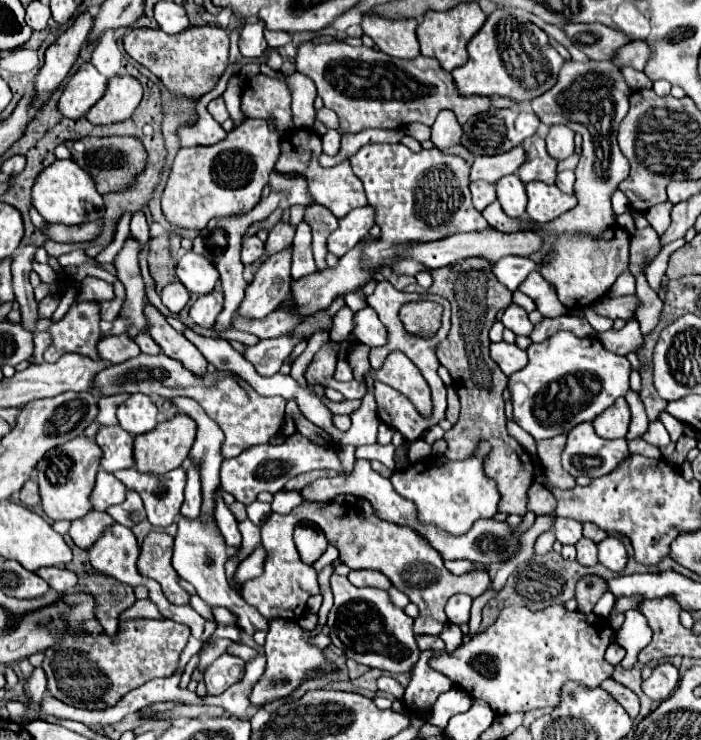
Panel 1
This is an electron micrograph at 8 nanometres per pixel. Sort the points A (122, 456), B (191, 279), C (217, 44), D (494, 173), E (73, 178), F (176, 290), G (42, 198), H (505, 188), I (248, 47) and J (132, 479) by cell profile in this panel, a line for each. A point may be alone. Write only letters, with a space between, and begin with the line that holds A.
A
B
C
D
E G
F
H
I
J

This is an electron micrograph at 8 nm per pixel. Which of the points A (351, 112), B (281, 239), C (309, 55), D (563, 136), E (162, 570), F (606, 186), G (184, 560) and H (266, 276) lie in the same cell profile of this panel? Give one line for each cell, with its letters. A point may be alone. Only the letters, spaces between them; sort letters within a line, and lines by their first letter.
A C
B
D
E
F
G
H

